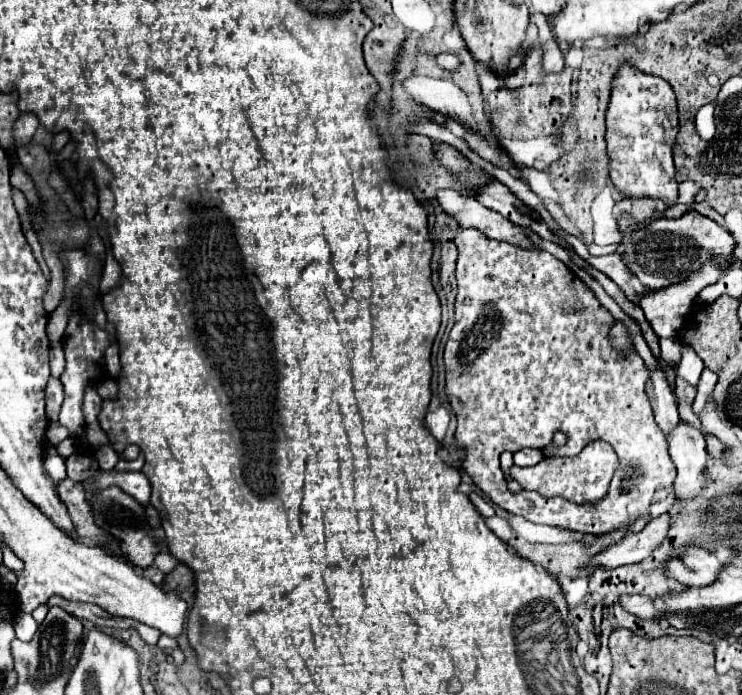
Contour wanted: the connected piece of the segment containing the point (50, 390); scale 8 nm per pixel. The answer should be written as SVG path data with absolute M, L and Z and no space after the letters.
M50 378L48 386L46 386L46 414L50 418L50 422L58 420L58 412L64 400L64 388L62 382L58 378Z

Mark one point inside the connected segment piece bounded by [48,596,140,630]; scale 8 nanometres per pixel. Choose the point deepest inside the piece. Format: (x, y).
(86, 612)

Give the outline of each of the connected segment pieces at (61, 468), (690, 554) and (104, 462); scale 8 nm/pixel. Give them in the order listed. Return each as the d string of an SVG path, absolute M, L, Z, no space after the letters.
M48 448L46 452L46 458L44 458L44 472L54 480L54 482L60 482L66 478L66 466L64 466L64 460L58 456L56 448Z
M688 548L680 558L672 558L666 564L666 574L684 586L708 586L716 582L716 576L724 564L708 550Z
M106 444L106 446L100 446L98 448L98 464L100 464L102 470L112 470L119 460L120 456L114 450L112 444Z

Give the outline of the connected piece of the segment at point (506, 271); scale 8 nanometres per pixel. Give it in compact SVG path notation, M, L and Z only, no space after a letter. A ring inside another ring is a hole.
M462 230L458 232L458 236L454 238L454 244L458 248L458 262L456 262L456 280L458 280L458 296L456 296L456 318L454 318L454 326L450 330L446 348L444 348L444 364L446 364L446 396L450 400L450 406L458 418L458 428L454 434L454 442L456 442L456 450L464 452L464 460L462 460L462 468L468 472L468 476L474 480L474 484L500 508L512 512L512 514L520 514L530 522L536 524L546 524L546 526L560 526L566 530L574 530L574 532L582 532L582 534L592 534L592 536L602 536L620 528L630 528L630 524L634 524L636 520L644 518L650 514L650 502L654 498L654 492L658 490L658 486L672 486L676 480L676 466L670 460L668 454L668 444L664 440L664 434L658 430L656 422L654 422L654 414L652 414L652 406L650 406L650 398L646 394L646 382L650 378L650 370L646 368L644 360L632 352L630 356L622 356L618 354L610 342L608 342L608 330L614 322L612 314L598 302L598 298L584 286L584 282L572 274L572 270L566 268L564 262L560 262L558 258L554 258L550 252L546 250L538 250L538 248L522 248L522 246L512 246L510 242L500 242L500 240L490 240L486 238L482 232L476 230ZM556 432L562 432L566 436L566 443L562 448L554 450L552 448L552 436ZM596 440L604 440L608 442L618 458L620 458L620 468L616 472L616 476L612 478L610 490L606 494L606 498L602 502L598 502L594 508L592 506L582 506L582 504L574 504L568 502L564 498L544 498L538 492L520 492L520 494L512 494L506 486L506 478L502 476L500 470L500 454L504 450L520 450L520 448L540 448L546 456L566 456L574 457L578 455L582 449L590 442Z

